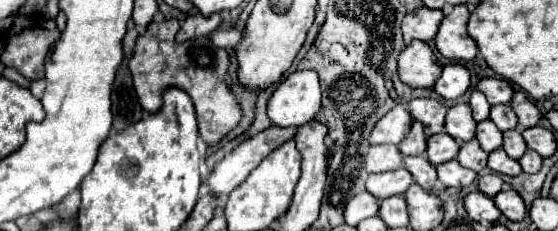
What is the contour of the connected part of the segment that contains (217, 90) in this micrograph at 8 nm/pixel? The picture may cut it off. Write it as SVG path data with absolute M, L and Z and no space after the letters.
M171 19L171 21L151 23L145 35L137 39L133 59L129 61L135 91L141 107L153 115L161 109L165 89L169 87L183 89L193 99L195 111L199 115L201 139L205 141L207 147L211 147L219 143L229 131L233 131L243 117L243 109L235 99L229 83L225 81L229 71L229 53L225 49L215 47L207 37L175 43L175 35L177 35L177 21Z

